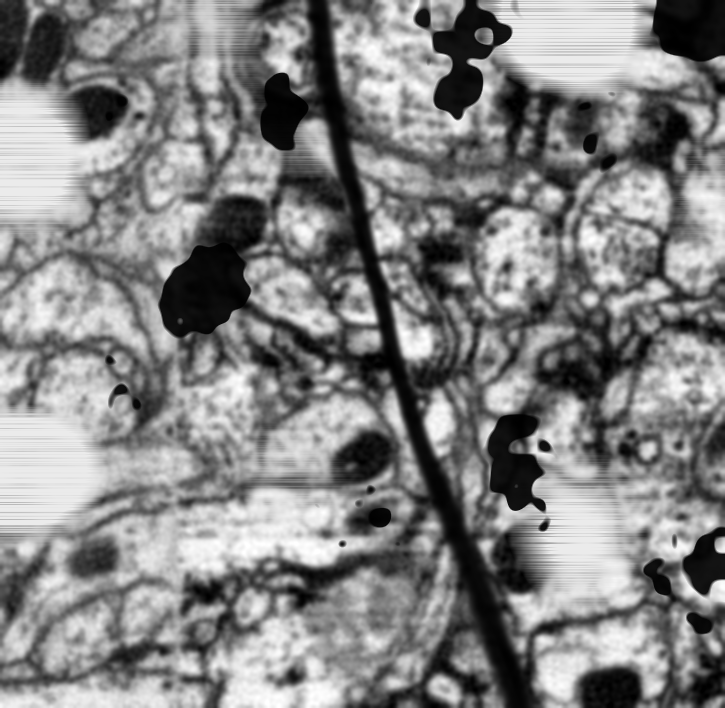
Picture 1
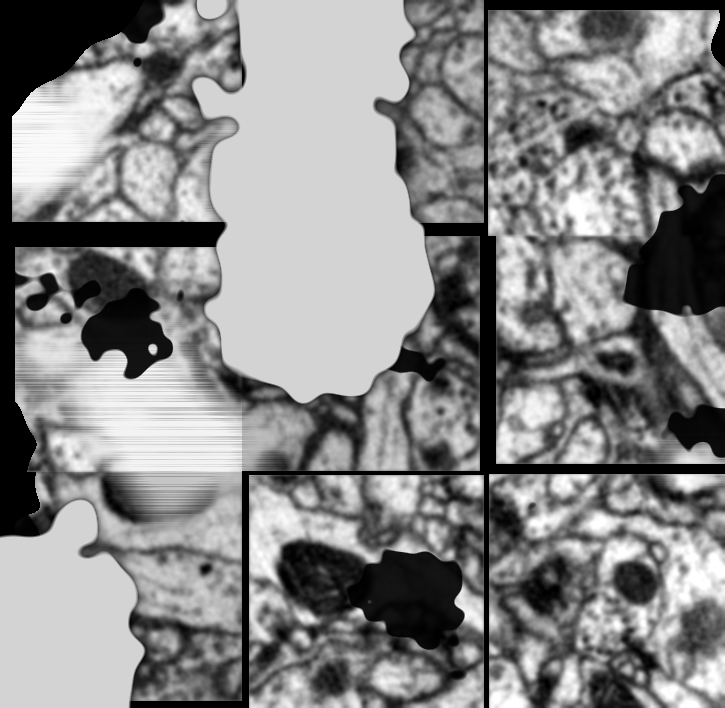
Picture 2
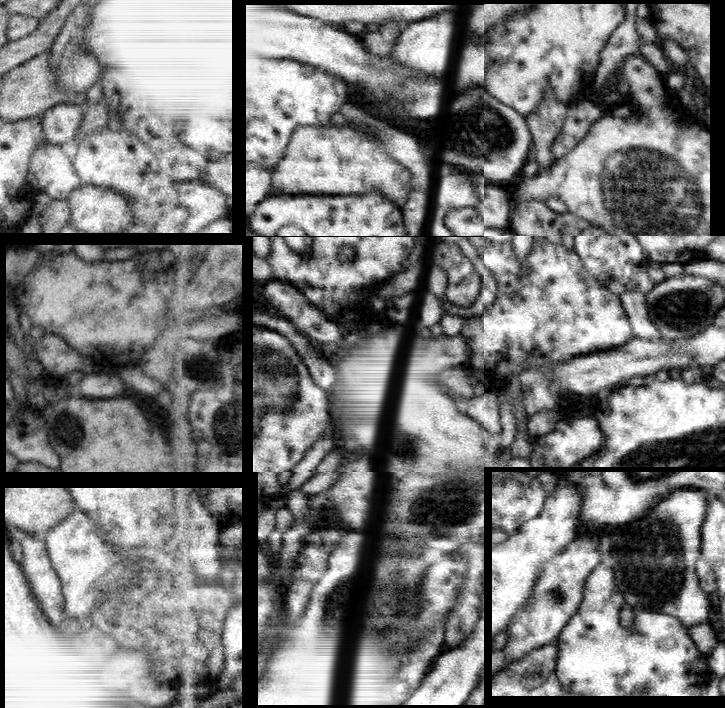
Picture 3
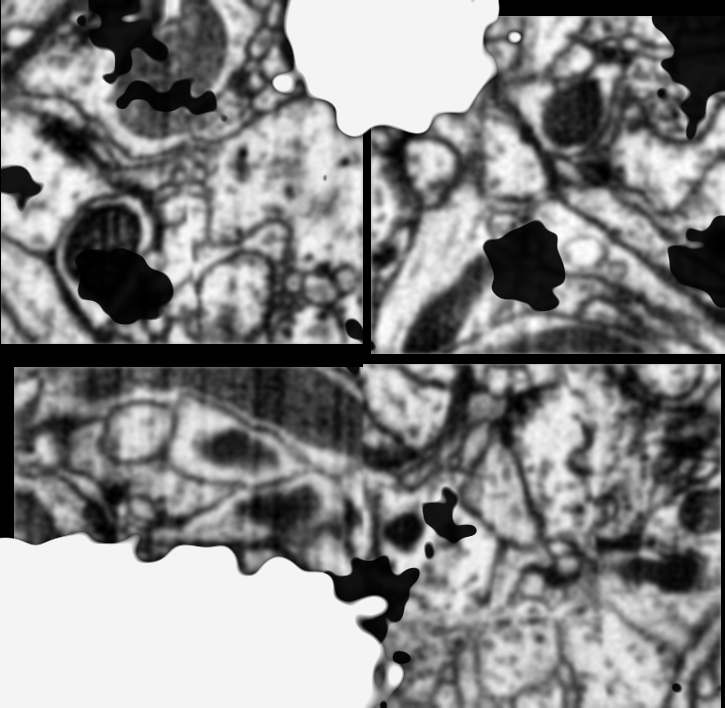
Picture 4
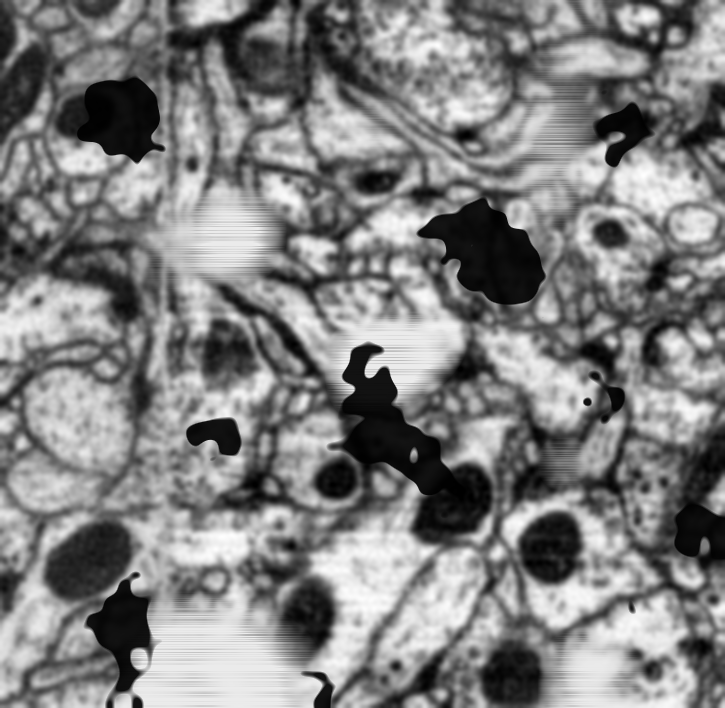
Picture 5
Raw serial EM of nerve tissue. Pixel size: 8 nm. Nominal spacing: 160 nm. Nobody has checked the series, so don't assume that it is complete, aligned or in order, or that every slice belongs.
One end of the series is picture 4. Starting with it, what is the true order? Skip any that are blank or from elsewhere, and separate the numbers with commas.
4, 3, 2, 5, 1

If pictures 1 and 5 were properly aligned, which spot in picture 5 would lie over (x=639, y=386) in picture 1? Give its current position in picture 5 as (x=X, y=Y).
(x=647, y=384)

